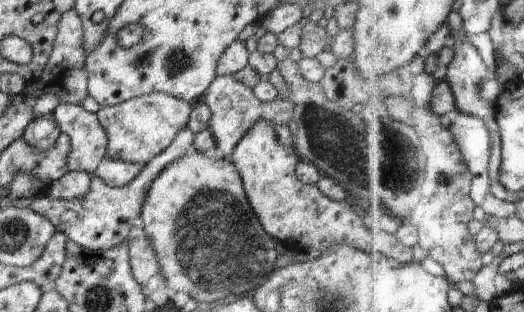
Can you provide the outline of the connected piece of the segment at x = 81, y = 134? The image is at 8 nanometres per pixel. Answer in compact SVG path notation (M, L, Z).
M60 103L54 116L60 133L70 137L66 163L68 172L79 170L93 174L106 157L108 144L96 114L87 111L81 104Z

